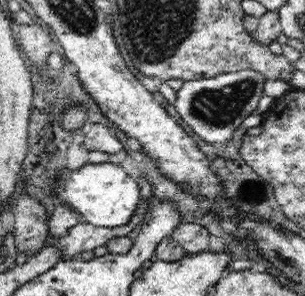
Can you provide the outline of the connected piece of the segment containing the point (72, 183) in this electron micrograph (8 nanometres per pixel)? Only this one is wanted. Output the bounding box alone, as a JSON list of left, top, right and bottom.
[58,162,140,228]

